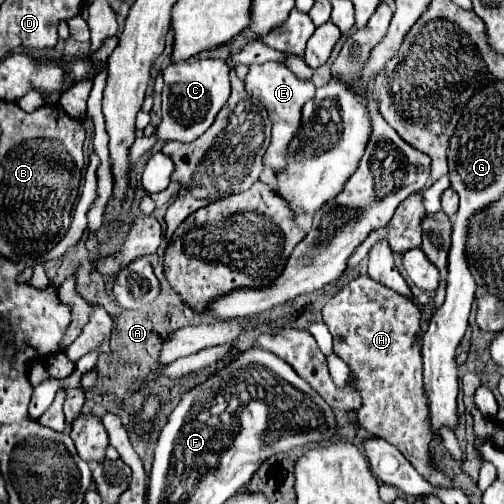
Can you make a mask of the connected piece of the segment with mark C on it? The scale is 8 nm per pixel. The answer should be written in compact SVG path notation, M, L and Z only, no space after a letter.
M201 59L193 63L177 63L169 65L163 73L163 117L157 125L155 135L135 139L129 149L129 163L137 163L137 159L147 153L149 147L157 141L183 141L189 143L203 135L211 125L225 101L229 99L231 83L229 83L229 67L221 59Z

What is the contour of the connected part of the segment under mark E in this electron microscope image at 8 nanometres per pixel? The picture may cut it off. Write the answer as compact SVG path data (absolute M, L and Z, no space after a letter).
M263 63L263 65L249 65L249 73L245 77L245 89L249 89L249 95L261 101L273 123L273 137L269 151L265 153L263 165L269 169L283 169L287 157L287 145L301 123L301 107L305 105L305 101L309 101L315 95L315 85L311 79L299 79L283 63Z

